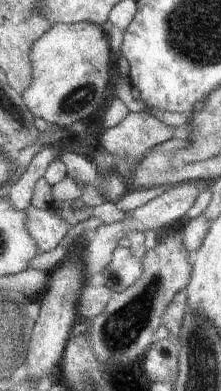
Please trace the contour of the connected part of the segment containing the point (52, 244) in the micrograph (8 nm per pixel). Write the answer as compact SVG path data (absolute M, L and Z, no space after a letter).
M29 206L26 211L26 226L28 234L31 234L34 242L37 244L38 253L49 252L55 249L68 232L69 223L61 218L53 208L43 210L34 206Z

